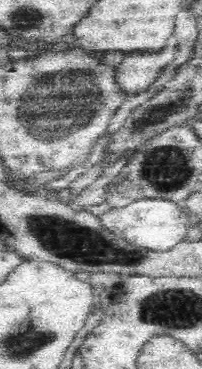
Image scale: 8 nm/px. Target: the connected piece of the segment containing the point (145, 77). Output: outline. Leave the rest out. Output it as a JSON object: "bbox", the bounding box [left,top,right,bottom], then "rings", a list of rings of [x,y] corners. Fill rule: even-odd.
{"bbox":[116,35,176,97],"rings":[[[172,35],[166,47],[157,52],[127,53],[116,71],[119,91],[126,97],[144,91],[158,79],[161,69],[173,60],[176,51],[176,38]]]}

